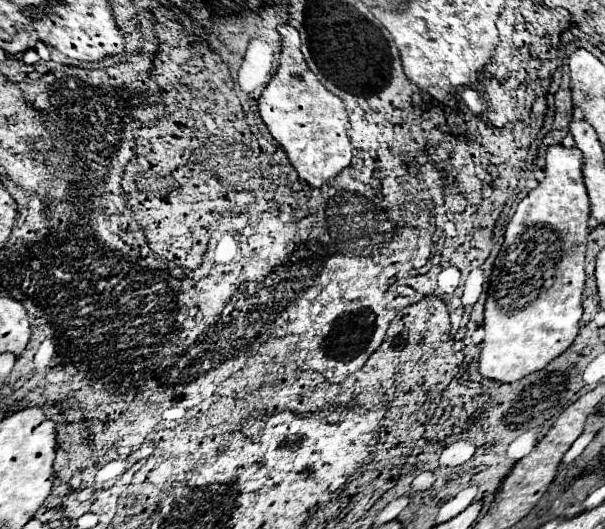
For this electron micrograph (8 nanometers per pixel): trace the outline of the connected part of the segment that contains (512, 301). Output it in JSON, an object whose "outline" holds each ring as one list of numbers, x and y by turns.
{"outline":[[549,145,547,147,547,155,545,155,545,179,539,183,539,187,535,187,533,191,527,193,527,197,523,197,505,229,505,241,501,247,501,253,495,259,493,265,493,273,491,273,491,281,489,281,489,291,487,291,487,303,485,303,485,339,481,343,481,355,479,355,479,373,487,379,495,379,501,383,513,383,519,381,521,377,543,369,551,359,555,359,557,355,561,355,577,337,579,331,579,319,583,315,583,307,581,307,581,293,583,293,583,283,585,283,585,247,587,247,587,235,589,235,589,197,587,197,587,189,583,185,583,173,581,173,581,151,577,147,563,147,563,145]]}

